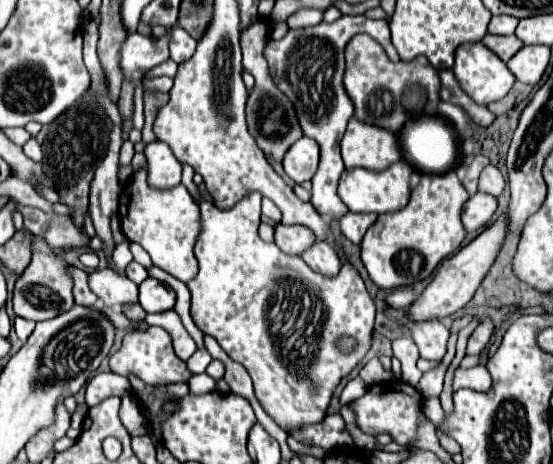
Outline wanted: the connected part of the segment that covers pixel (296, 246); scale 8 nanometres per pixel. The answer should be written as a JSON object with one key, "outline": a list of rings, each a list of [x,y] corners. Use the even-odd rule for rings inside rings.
{"outline":[[[278,222],[274,226],[274,240],[278,244],[278,248],[286,254],[294,254],[300,256],[314,240],[316,236],[312,234],[312,230],[308,230],[306,226],[298,226],[298,224],[282,224]]]}

